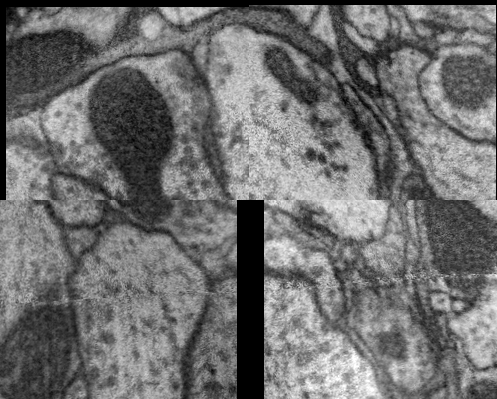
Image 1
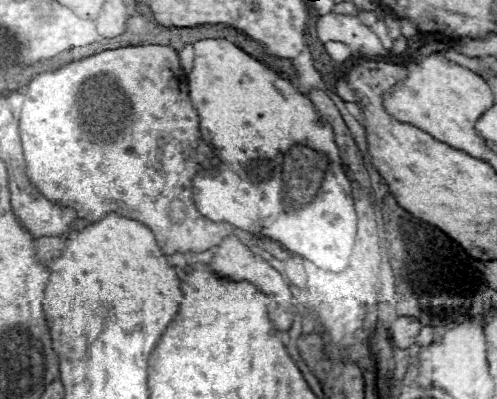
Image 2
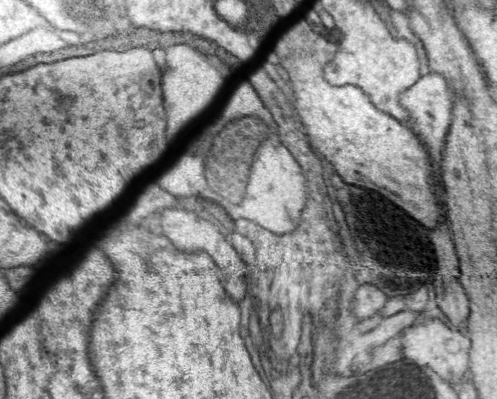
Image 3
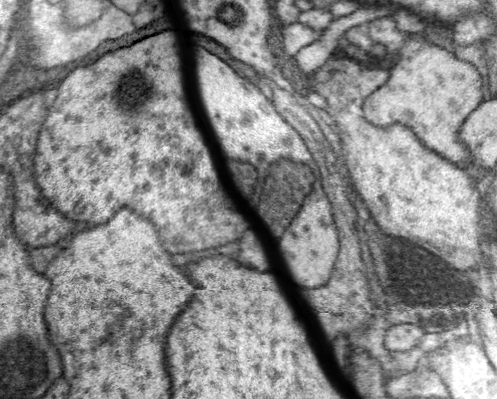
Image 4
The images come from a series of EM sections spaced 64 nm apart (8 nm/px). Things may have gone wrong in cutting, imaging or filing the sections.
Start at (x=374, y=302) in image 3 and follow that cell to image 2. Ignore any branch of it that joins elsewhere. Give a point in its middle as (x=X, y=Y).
(x=405, y=329)

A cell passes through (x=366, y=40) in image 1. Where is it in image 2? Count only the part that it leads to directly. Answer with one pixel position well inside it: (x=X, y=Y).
(x=339, y=53)

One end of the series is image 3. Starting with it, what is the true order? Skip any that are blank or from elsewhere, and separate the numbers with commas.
3, 4, 2, 1

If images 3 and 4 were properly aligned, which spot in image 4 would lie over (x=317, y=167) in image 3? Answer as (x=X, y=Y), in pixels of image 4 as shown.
(x=354, y=219)

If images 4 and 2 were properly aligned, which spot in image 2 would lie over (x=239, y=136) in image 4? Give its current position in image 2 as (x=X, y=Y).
(x=256, y=134)

